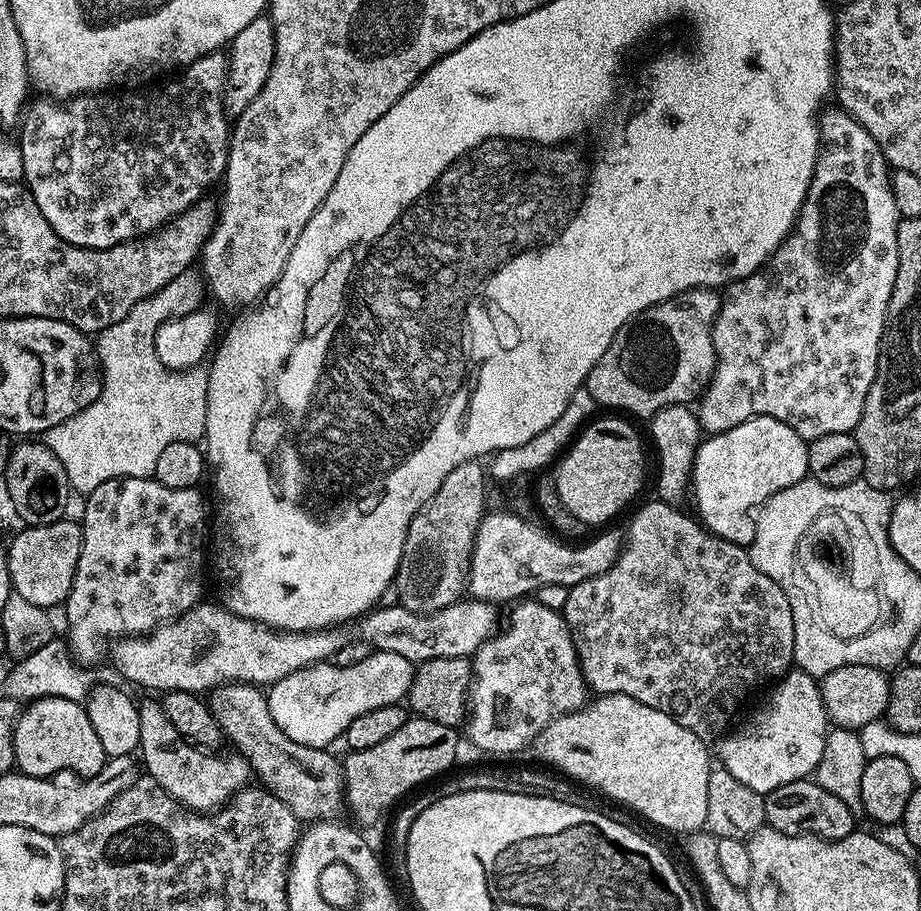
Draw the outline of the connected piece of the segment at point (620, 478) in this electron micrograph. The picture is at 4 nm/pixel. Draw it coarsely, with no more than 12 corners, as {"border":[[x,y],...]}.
{"border":[[593,419],[555,465],[584,526],[614,519],[644,484],[627,419]]}

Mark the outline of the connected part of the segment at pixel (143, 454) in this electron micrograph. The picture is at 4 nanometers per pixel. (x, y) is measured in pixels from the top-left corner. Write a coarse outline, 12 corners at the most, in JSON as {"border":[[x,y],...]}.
{"border":[[163,298],[94,347],[100,397],[43,433],[81,494],[203,437],[207,383],[156,357]]}

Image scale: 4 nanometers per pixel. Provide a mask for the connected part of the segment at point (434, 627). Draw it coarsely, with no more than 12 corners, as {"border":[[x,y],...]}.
{"border":[[461,598],[441,612],[376,606],[359,617],[377,652],[471,657],[497,609]]}

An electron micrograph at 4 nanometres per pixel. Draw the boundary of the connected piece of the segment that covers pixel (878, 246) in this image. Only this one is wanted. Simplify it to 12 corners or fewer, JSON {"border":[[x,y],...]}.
{"border":[[847,114],[772,272],[725,299],[705,433],[851,433],[898,278]]}

